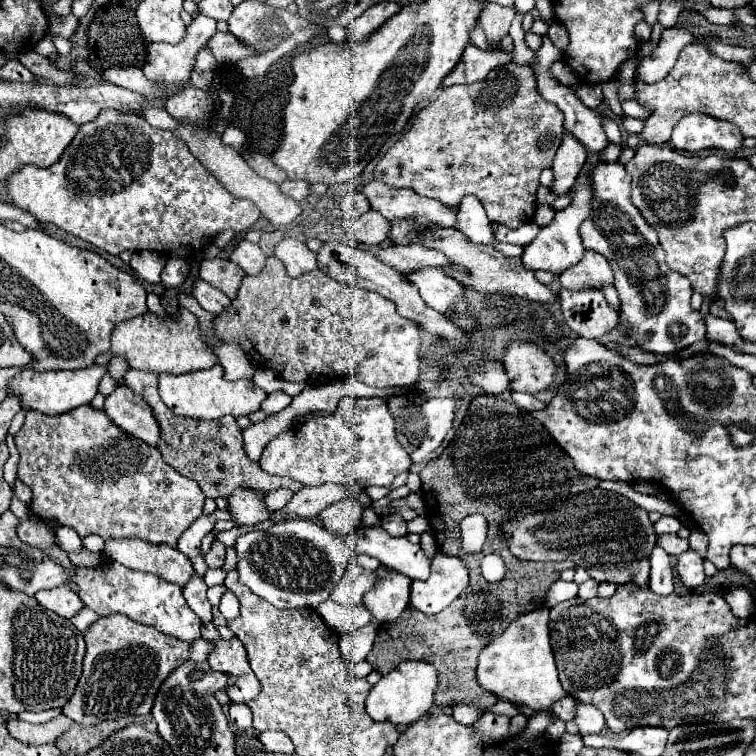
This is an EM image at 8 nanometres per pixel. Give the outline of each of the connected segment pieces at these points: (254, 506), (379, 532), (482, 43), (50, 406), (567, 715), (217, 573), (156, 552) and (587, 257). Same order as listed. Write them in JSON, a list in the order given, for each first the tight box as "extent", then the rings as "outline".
[{"extent":[228,489,268,525],"outline":[[[242,489],[240,493],[234,493],[228,501],[230,501],[230,509],[232,509],[232,519],[238,525],[254,525],[260,521],[268,519],[268,509],[262,503],[264,495],[252,493],[248,489]]]},{"extent":[356,527,430,579],"outline":[[[382,527],[364,529],[356,541],[356,553],[366,553],[380,559],[384,567],[400,571],[410,579],[428,579],[430,557],[420,545],[410,543],[406,537],[392,537]]]},{"extent":[470,21,492,49],"outline":[[[476,21],[476,25],[474,25],[474,29],[470,31],[470,43],[474,43],[476,47],[480,47],[480,49],[492,49],[492,41],[486,37],[486,33],[484,33],[484,29],[482,29],[482,25],[480,25],[480,21]]]},{"extent":[8,365,106,415],"outline":[[[90,365],[80,371],[36,371],[32,367],[26,367],[22,373],[14,375],[8,381],[8,395],[18,397],[22,409],[26,411],[32,409],[44,415],[62,415],[80,405],[88,405],[98,393],[102,375],[106,375],[106,367],[100,365]]]},{"extent":[552,695,578,721],"outline":[[[566,695],[566,697],[560,699],[556,705],[552,705],[552,711],[554,711],[554,715],[556,715],[558,719],[570,721],[570,719],[576,715],[576,705],[578,705],[578,701],[576,701],[574,697]]]},{"extent":[204,569,226,585],"outline":[[[208,569],[206,571],[206,577],[204,577],[204,581],[206,581],[206,585],[222,585],[224,583],[224,579],[226,579],[226,571],[222,569]]]},{"extent":[106,541,194,587],"outline":[[[106,541],[106,557],[132,571],[144,571],[162,581],[184,587],[194,569],[188,558],[168,545],[148,545],[146,541]]]},{"extent":[560,251,612,289],"outline":[[[584,251],[580,263],[568,267],[560,275],[560,283],[568,289],[580,289],[580,285],[600,285],[600,289],[612,283],[612,269],[604,255],[596,251]]]}]

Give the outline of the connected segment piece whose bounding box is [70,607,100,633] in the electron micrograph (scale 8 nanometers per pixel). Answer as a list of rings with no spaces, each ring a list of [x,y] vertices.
[[[84,607],[80,613],[76,613],[76,617],[72,617],[70,621],[74,623],[74,627],[78,629],[78,631],[82,631],[82,633],[86,633],[86,629],[92,625],[92,623],[96,623],[100,619],[100,615],[96,615],[92,609],[88,609],[88,607]]]

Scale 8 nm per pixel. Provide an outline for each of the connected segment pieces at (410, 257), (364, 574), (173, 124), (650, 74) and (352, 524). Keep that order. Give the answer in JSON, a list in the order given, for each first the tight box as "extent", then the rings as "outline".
[{"extent":[376,245,448,275],"outline":[[[390,245],[386,249],[376,251],[376,257],[402,275],[412,273],[412,269],[428,269],[428,267],[442,269],[444,265],[448,265],[448,259],[444,259],[440,251],[422,249],[420,245],[406,245],[406,247]]]},{"extent":[332,559,374,605],"outline":[[[352,559],[346,567],[342,581],[336,585],[332,599],[340,599],[340,603],[344,605],[362,605],[362,597],[368,593],[368,589],[372,589],[372,585],[374,585],[374,573],[362,569]]]},{"extent":[146,109,178,131],"outline":[[[152,109],[152,113],[148,113],[146,121],[152,123],[154,127],[160,127],[160,129],[166,129],[166,131],[178,129],[178,121],[174,117],[170,117],[166,113],[166,109]]]},{"extent":[636,27,692,85],"outline":[[[678,27],[664,29],[658,47],[650,55],[638,59],[640,67],[638,67],[636,81],[650,85],[650,83],[664,79],[668,75],[668,71],[674,67],[680,51],[690,41],[692,41],[692,35],[686,29],[678,29]]]},{"extent":[316,501,362,535],"outline":[[[336,501],[330,507],[322,509],[316,519],[322,523],[322,527],[334,535],[348,535],[354,533],[362,519],[362,509],[356,505],[356,501]]]}]

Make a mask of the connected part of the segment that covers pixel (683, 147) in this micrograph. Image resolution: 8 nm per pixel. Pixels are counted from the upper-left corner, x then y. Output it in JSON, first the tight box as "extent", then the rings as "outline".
{"extent":[672,115,744,153],"outline":[[[686,115],[672,133],[672,147],[678,151],[695,153],[702,149],[720,149],[726,153],[738,153],[744,137],[732,123],[714,119],[710,115]]]}

